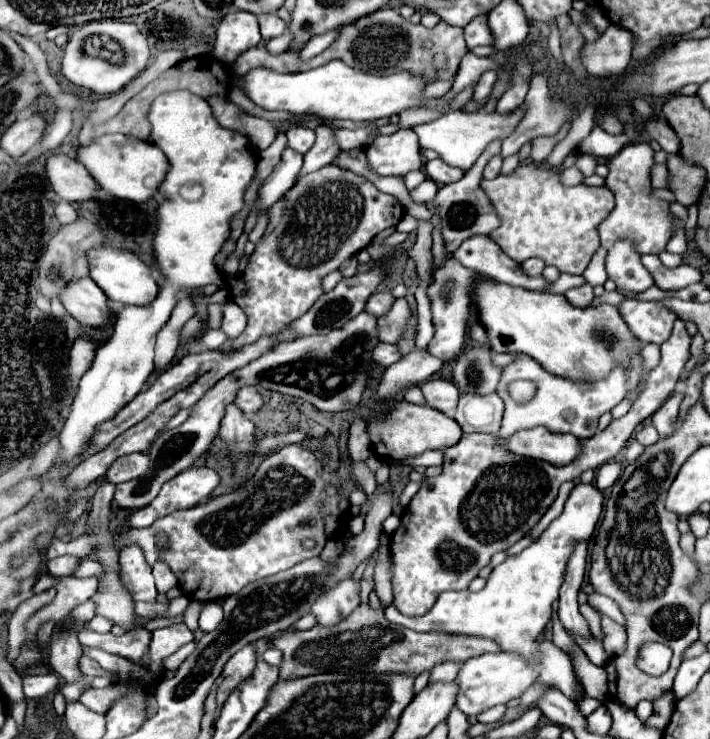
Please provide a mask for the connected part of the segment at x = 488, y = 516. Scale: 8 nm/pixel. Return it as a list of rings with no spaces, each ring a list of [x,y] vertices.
[[[676,320],[672,336],[662,344],[660,364],[650,372],[644,392],[638,396],[638,400],[632,404],[632,408],[628,410],[626,416],[622,416],[620,420],[612,420],[612,424],[606,430],[584,440],[584,452],[572,464],[554,466],[554,464],[548,464],[542,460],[512,454],[510,450],[506,450],[502,446],[502,442],[496,434],[482,434],[482,432],[464,434],[464,440],[460,440],[460,444],[446,448],[444,462],[442,462],[442,474],[438,474],[434,478],[424,478],[418,494],[412,498],[410,506],[402,512],[400,528],[390,538],[390,552],[392,552],[392,560],[394,560],[394,580],[392,580],[394,606],[400,608],[400,612],[404,612],[408,616],[422,616],[434,606],[438,594],[442,594],[444,590],[468,588],[470,580],[476,578],[484,566],[488,566],[490,558],[496,552],[510,548],[514,542],[524,538],[538,524],[538,520],[544,516],[544,512],[556,500],[558,488],[562,482],[574,480],[584,470],[590,470],[590,468],[596,470],[602,464],[616,458],[618,452],[626,446],[634,428],[640,422],[644,422],[646,418],[650,418],[666,402],[666,398],[674,392],[674,386],[682,374],[682,368],[690,358],[690,342],[692,342],[692,336],[686,332],[684,322]]]

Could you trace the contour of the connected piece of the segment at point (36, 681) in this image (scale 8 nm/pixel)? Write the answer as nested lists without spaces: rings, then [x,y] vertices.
[[[40,674],[40,676],[24,676],[24,694],[32,700],[42,700],[48,694],[58,690],[60,678],[56,674]]]

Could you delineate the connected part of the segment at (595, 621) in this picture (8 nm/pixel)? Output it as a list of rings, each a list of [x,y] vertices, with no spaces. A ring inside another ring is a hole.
[[[582,604],[582,606],[580,606],[580,612],[586,616],[586,622],[588,622],[588,628],[590,628],[592,636],[602,640],[602,628],[600,628],[600,612],[598,612],[598,610],[594,610],[590,604]]]

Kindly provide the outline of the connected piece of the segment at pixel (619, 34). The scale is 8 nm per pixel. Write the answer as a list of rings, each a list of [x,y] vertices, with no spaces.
[[[612,24],[606,32],[602,32],[598,42],[586,42],[582,50],[582,64],[594,78],[614,78],[628,68],[630,52],[632,34]]]

